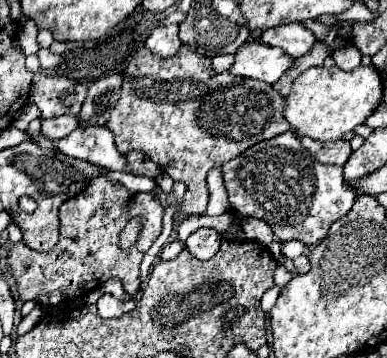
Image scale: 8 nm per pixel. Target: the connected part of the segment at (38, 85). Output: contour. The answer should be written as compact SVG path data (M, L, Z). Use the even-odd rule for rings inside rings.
M36 54L28 55L25 62L28 70L34 74L28 100L37 105L41 118L58 117L65 113L77 115L81 111L87 93L87 87L83 83L65 77L43 75Z

